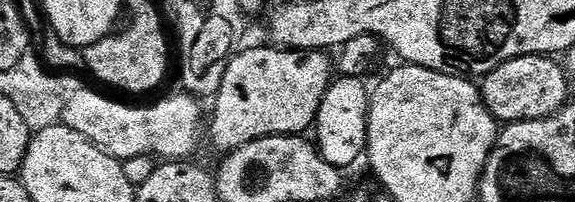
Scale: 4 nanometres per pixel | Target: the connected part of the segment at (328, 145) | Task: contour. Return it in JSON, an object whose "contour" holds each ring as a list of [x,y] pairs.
{"contour":[[[359,77],[335,78],[323,95],[314,124],[316,145],[331,166],[339,169],[354,164],[367,150],[368,115],[371,94],[367,82]]]}

